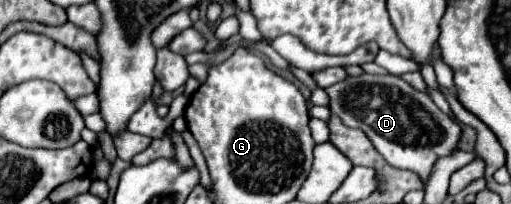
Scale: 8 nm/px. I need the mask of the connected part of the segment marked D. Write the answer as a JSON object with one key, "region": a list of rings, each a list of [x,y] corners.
{"region":[[[348,76],[328,86],[326,94],[330,96],[328,108],[332,114],[346,126],[360,128],[388,164],[418,174],[424,184],[430,178],[434,162],[458,148],[462,136],[460,124],[444,114],[426,92],[418,92],[398,76]]]}

